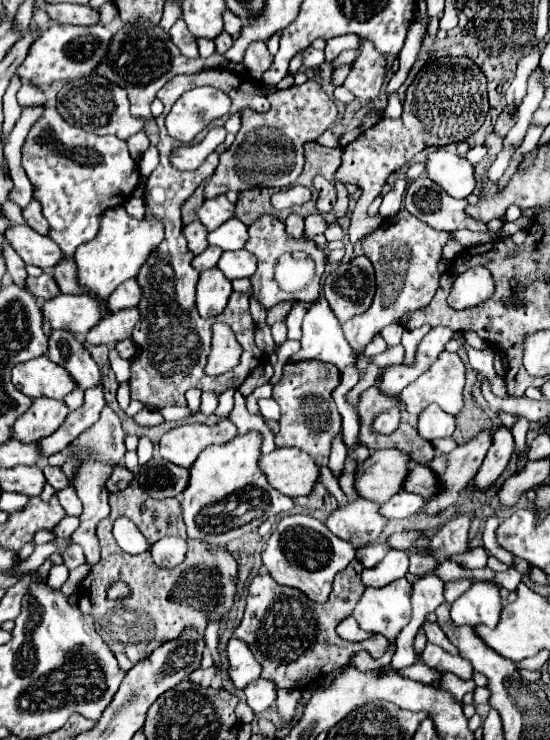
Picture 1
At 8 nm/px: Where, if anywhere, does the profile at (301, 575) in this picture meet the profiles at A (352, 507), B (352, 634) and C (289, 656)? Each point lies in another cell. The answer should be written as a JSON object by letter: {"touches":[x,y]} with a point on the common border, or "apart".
{"A":{"touches":[339,537]},"B":"apart","C":{"touches":[303,592]}}

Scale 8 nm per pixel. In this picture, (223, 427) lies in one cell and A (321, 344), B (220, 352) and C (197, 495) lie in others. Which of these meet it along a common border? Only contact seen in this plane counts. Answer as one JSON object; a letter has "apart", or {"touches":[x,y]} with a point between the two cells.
{"A":"apart","B":"apart","C":{"touches":[210,445]}}

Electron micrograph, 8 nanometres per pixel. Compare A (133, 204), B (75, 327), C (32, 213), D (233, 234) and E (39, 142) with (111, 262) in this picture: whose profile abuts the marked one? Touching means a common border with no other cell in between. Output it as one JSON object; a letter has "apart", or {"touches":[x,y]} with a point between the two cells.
{"A":{"touches":[130,215]},"B":{"touches":[94,297]},"C":"apart","D":"apart","E":{"touches":[98,231]}}

